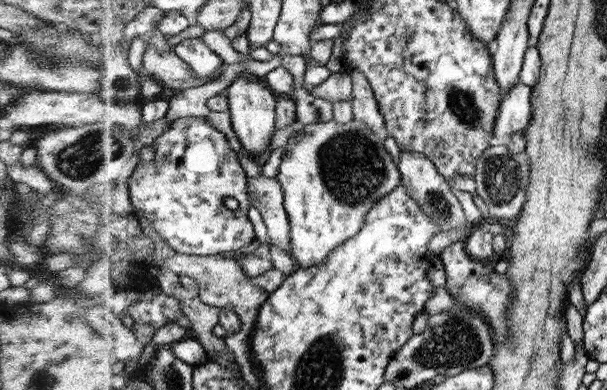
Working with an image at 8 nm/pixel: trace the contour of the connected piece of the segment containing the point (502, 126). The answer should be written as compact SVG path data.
M519 84L509 89L500 101L499 117L495 122L495 139L507 139L511 134L522 132L531 123L532 105L526 85Z

